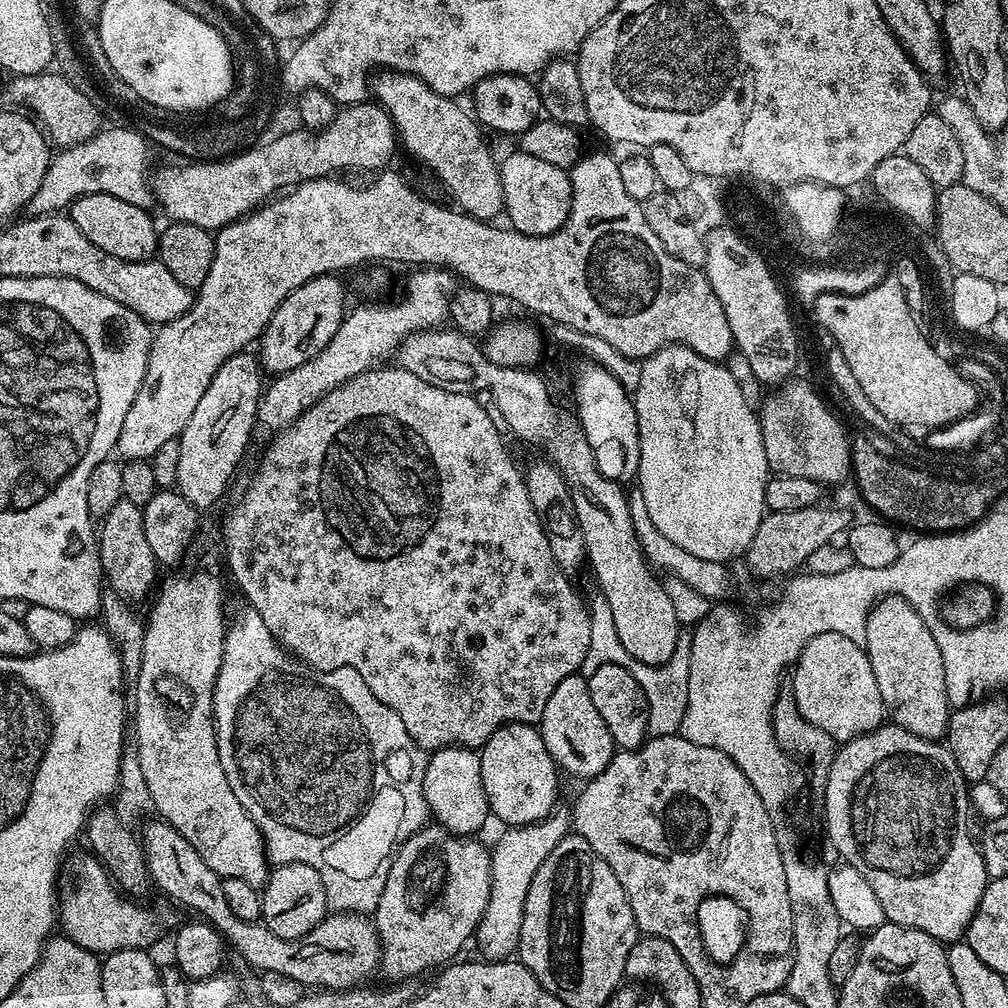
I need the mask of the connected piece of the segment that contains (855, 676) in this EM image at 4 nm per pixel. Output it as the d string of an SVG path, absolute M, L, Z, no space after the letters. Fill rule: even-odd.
M823 632L806 642L791 669L791 675L790 687L802 718L808 723L822 726L835 741L843 742L864 736L885 723L882 693L874 679L868 653L843 634Z

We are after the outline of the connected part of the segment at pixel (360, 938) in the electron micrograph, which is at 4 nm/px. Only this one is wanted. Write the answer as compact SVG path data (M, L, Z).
M153 819L153 824L142 832L144 854L148 858L148 875L172 900L184 908L197 912L201 921L207 922L220 933L221 937L257 973L273 972L286 974L294 982L305 986L319 986L324 990L347 990L365 983L373 971L379 969L382 949L380 934L375 923L367 915L351 910L340 910L324 917L323 922L314 926L310 934L297 940L278 938L263 922L242 922L234 918L230 906L226 906L226 894L222 894L224 880L194 850L174 826L163 820Z

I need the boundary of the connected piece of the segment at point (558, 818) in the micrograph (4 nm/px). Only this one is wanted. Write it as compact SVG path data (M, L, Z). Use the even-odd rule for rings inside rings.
M553 811L545 820L533 824L505 827L496 845L491 845L490 898L474 937L474 944L480 947L479 955L485 961L509 959L519 949L522 914L526 910L526 894L530 894L530 882L534 874L538 874L538 866L546 862L550 850L554 850L554 846L558 846L558 842L562 842L562 838L570 832L569 813L560 811Z

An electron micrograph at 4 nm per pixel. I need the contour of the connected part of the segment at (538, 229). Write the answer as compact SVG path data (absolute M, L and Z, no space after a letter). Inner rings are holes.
M513 150L505 160L499 161L500 181L504 195L504 212L508 216L507 223L524 236L549 236L557 232L566 222L572 205L572 178L565 169L550 166L550 162L542 162L542 158L534 158L534 154L526 154Z

